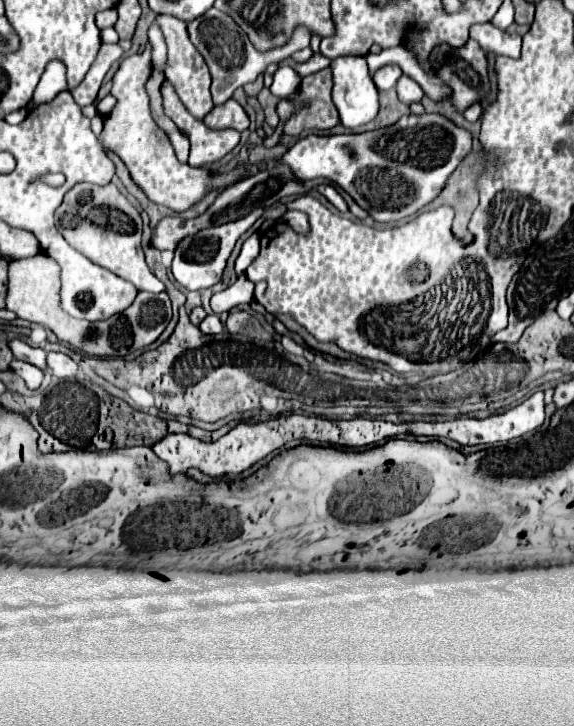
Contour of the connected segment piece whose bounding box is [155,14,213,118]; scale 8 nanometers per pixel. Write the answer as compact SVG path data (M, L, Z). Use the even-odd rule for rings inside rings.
M157 16L155 22L159 24L163 36L165 36L165 42L167 42L167 62L165 62L165 78L173 84L177 96L181 98L183 106L195 116L195 118L203 118L211 108L213 108L213 100L211 100L211 92L209 92L209 86L211 86L211 74L209 74L209 68L203 60L203 56L197 52L197 48L191 44L189 40L189 34L187 34L187 26L183 20L177 20L173 16Z

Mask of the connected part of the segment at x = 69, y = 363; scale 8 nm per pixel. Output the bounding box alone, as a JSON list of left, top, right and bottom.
[47,352,77,378]

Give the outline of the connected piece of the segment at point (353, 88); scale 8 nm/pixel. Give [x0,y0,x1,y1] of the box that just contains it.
[329,56,379,128]

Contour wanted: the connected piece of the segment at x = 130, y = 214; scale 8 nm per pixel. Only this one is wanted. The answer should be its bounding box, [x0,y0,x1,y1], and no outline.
[57,184,165,292]

